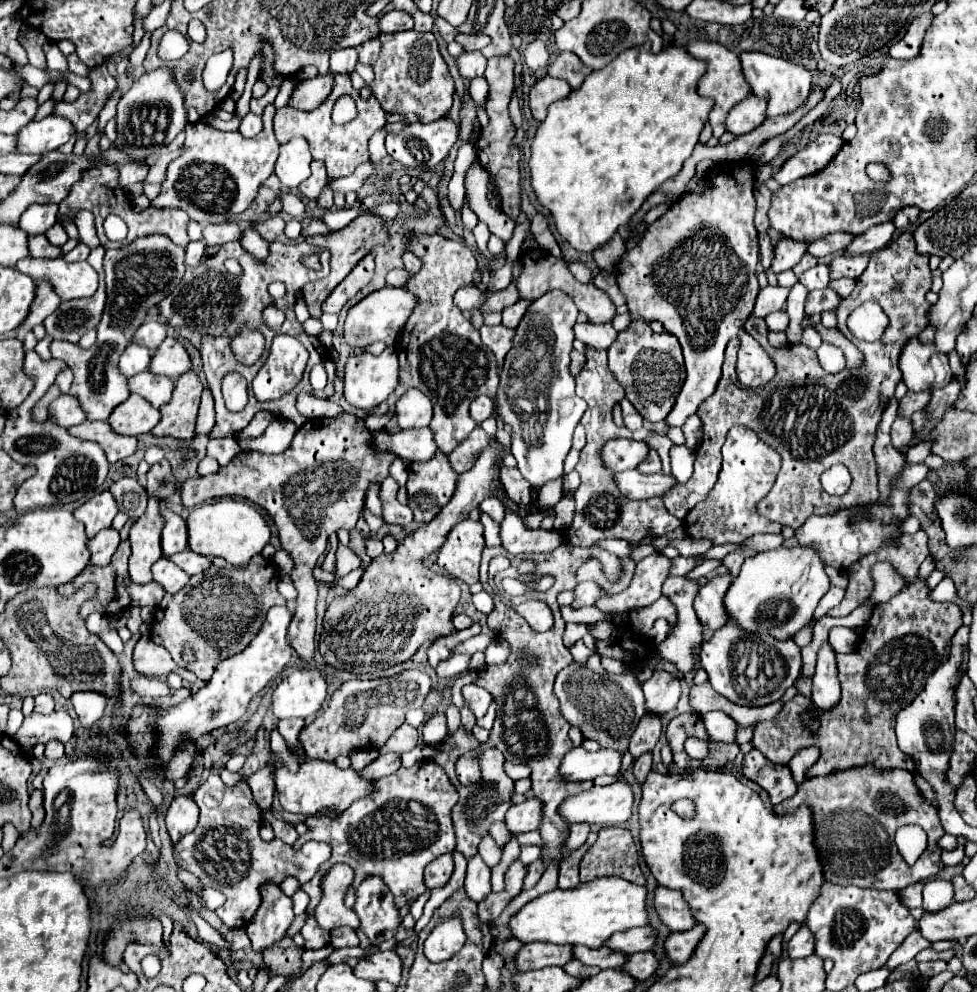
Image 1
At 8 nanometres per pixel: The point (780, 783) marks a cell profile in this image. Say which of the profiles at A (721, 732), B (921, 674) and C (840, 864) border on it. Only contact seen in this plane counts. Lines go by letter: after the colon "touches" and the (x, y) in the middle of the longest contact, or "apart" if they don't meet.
A: apart
B: touches (768, 758)
C: touches (788, 798)

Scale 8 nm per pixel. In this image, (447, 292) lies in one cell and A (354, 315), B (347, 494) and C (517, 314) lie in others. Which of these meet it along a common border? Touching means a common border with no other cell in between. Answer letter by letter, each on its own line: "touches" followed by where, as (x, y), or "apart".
A: touches (410, 315)
B: touches (366, 426)
C: apart

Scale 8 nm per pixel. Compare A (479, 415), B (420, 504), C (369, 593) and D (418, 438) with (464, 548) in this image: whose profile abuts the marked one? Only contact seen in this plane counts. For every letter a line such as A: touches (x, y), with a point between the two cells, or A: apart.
A: apart
B: apart
C: touches (448, 532)
D: apart

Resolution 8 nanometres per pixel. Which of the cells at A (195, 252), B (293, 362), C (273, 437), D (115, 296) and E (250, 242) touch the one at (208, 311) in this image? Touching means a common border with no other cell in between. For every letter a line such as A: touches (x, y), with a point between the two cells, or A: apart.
A: touches (199, 260)
B: touches (302, 374)
C: touches (288, 420)
D: touches (174, 286)
E: touches (253, 255)

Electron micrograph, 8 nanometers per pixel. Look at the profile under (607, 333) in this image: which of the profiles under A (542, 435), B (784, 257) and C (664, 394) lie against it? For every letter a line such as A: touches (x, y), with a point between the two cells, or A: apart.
A: touches (573, 331)
B: apart
C: touches (614, 341)

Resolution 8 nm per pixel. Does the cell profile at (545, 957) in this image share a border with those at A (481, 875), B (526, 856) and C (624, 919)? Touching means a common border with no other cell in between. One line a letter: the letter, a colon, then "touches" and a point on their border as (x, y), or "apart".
A: apart
B: apart
C: touches (548, 942)

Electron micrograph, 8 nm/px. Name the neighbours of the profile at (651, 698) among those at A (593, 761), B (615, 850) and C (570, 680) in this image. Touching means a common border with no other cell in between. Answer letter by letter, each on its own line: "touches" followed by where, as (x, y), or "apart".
A: apart
B: apart
C: touches (643, 699)

